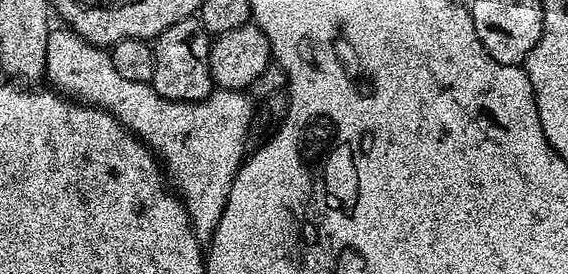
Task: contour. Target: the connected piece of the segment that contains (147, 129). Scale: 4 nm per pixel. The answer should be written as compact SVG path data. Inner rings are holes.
M65 26L55 27L48 38L45 79L51 80L55 84L51 85L67 98L111 112L129 132L134 133L142 143L150 145L173 191L184 201L196 235L200 238L209 238L214 235L228 194L232 190L234 175L238 173L238 168L248 152L246 135L249 137L252 132L256 104L245 91L233 92L227 88L218 88L209 96L196 102L169 100L154 89L153 83L131 82L128 78L116 74L112 66L112 58L105 47L89 44Z

